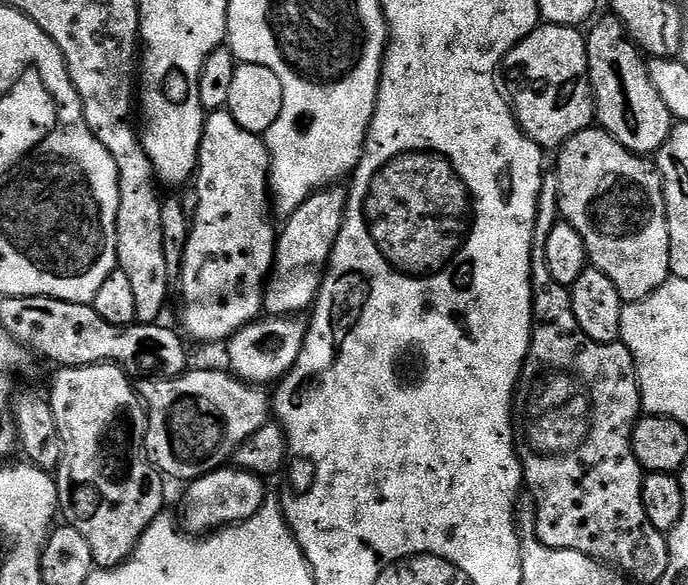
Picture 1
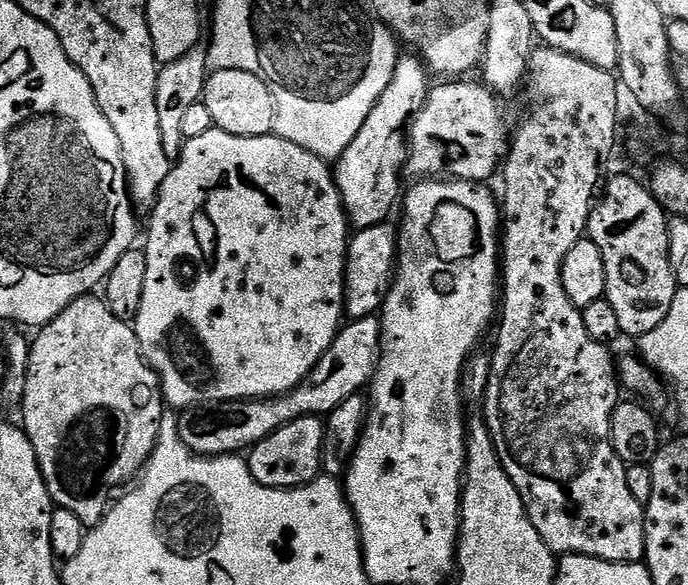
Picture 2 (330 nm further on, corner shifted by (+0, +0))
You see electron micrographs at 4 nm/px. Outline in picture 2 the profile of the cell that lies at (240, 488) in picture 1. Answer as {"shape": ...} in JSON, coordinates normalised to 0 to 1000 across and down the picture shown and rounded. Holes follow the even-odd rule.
{"shape":[[[464,711],[439,715],[410,728],[366,761],[359,774],[363,810],[388,834],[440,834],[467,812],[471,791],[471,735],[474,725]]]}

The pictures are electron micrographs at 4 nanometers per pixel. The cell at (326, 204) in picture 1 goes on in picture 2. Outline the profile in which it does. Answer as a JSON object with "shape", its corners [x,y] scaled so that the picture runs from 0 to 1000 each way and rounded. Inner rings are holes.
{"shape":[[[593,92],[599,96],[583,94],[576,104],[573,133],[567,137],[567,147],[555,157],[555,168],[544,174],[544,188],[538,188],[532,209],[526,209],[526,222],[503,250],[503,256],[494,265],[493,274],[485,280],[485,299],[488,316],[494,326],[494,337],[500,347],[500,364],[506,368],[507,385],[513,391],[525,393],[549,386],[565,374],[570,361],[577,361],[578,350],[584,342],[584,321],[581,328],[581,292],[589,292],[593,277],[593,234],[590,221],[597,214],[600,198],[610,190],[610,183],[619,174],[625,156],[625,125],[609,94]]]}

